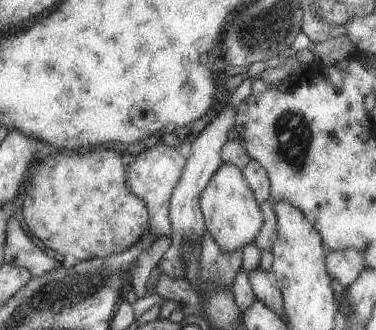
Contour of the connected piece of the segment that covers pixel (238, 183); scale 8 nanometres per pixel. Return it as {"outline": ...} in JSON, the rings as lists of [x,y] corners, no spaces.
{"outline":[[[223,163],[214,173],[208,186],[201,192],[200,206],[205,218],[205,230],[222,247],[223,253],[241,249],[255,241],[260,227],[263,227],[264,217],[255,199],[255,191],[251,189],[239,167],[233,164]]]}

